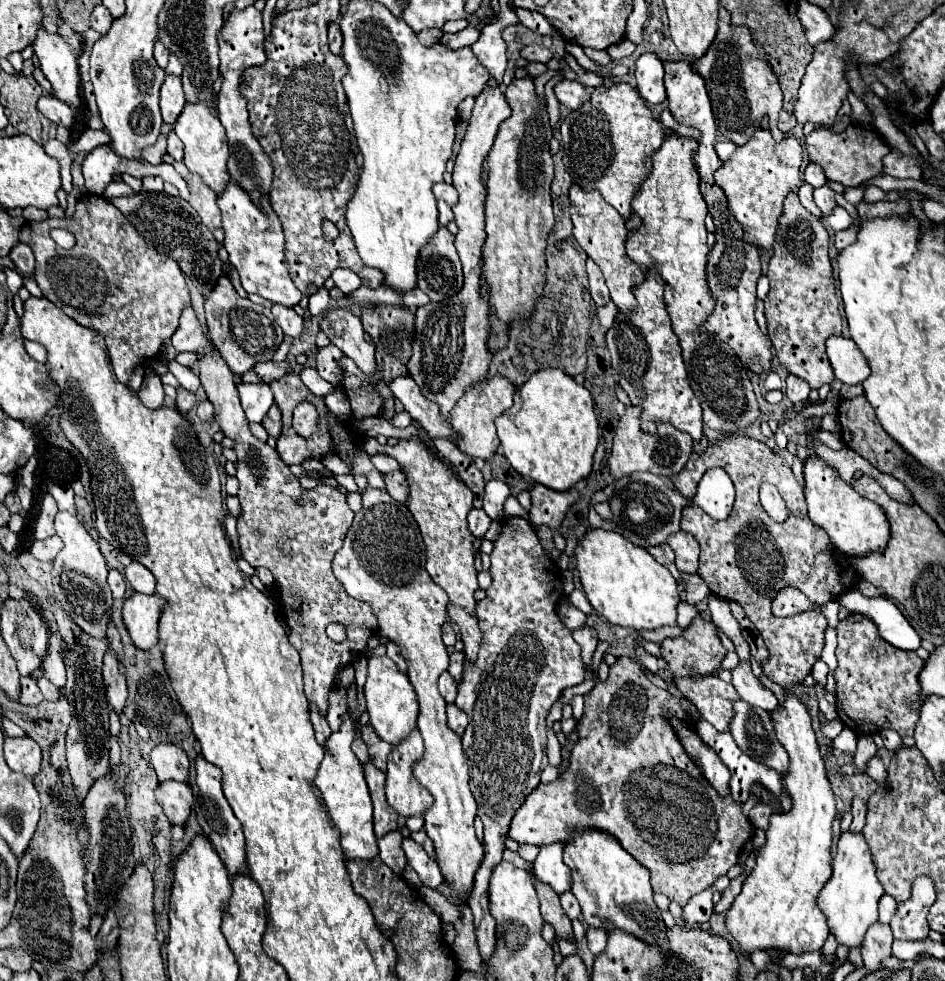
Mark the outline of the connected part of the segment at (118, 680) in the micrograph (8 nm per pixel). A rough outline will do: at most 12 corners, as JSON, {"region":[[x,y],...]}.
{"region":[[106,652],[102,676],[108,706],[122,714],[128,690],[120,660]]}

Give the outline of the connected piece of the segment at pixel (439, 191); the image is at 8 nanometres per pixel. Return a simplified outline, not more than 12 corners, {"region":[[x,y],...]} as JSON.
{"region":[[446,182],[434,184],[434,196],[454,206],[458,202],[456,188]]}

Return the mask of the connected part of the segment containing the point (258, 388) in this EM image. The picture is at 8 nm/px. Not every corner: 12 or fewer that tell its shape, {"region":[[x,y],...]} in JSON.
{"region":[[238,384],[244,414],[260,422],[274,404],[268,384]]}

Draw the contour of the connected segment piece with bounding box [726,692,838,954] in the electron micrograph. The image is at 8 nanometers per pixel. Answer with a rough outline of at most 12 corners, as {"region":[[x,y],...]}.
{"region":[[806,706],[770,720],[792,808],[726,926],[746,954],[820,950],[838,812]]}

